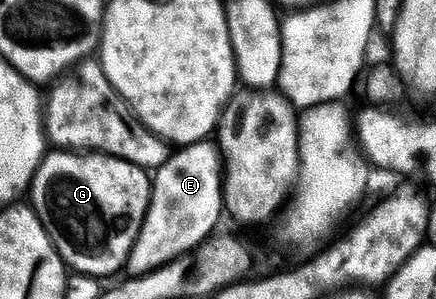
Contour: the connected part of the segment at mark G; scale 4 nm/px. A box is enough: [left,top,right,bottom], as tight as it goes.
[29,149,152,277]

